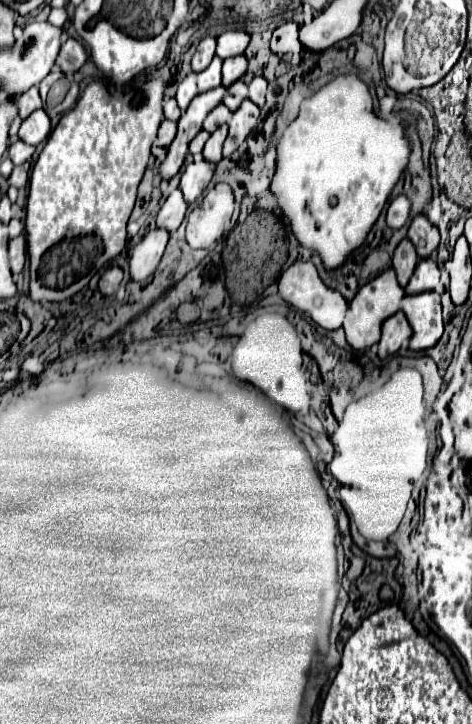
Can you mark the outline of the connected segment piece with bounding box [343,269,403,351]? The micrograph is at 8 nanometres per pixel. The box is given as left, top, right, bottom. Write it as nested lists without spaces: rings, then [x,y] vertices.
[[[387,269],[385,273],[381,273],[379,277],[375,277],[371,283],[363,285],[363,287],[359,289],[359,293],[355,295],[355,299],[351,301],[351,311],[349,311],[347,323],[343,323],[343,329],[345,329],[345,335],[347,335],[347,343],[349,343],[355,351],[363,351],[363,349],[375,345],[375,343],[381,339],[381,325],[383,325],[383,321],[389,319],[391,315],[395,315],[395,313],[401,309],[401,307],[399,307],[401,299],[403,299],[403,287],[397,283],[397,277],[395,277],[395,271],[393,271],[393,269]]]

